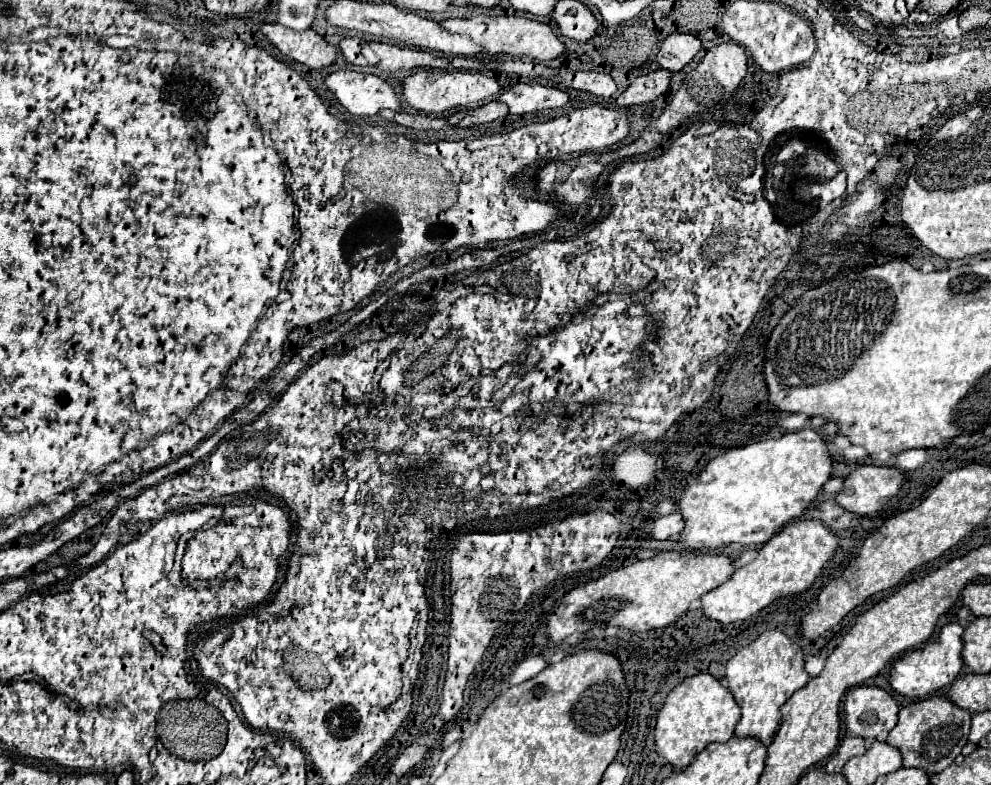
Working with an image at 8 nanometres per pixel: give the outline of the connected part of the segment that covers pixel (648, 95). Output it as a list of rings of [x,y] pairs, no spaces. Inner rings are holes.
[[[656,70],[652,74],[636,78],[626,92],[622,92],[616,102],[618,106],[634,106],[634,104],[648,104],[654,102],[658,96],[668,92],[668,86],[672,82],[672,72],[668,70]]]

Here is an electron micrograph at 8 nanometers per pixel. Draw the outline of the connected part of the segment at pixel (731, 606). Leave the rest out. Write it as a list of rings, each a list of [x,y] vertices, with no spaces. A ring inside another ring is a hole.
[[[796,520],[794,524],[786,524],[758,550],[758,556],[750,564],[736,570],[730,580],[700,598],[702,614],[708,620],[720,624],[748,620],[778,596],[798,594],[806,590],[822,574],[822,566],[834,556],[834,550],[838,548],[836,540],[838,538],[834,536],[834,532],[824,528],[820,520]],[[828,538],[834,540],[828,544]]]

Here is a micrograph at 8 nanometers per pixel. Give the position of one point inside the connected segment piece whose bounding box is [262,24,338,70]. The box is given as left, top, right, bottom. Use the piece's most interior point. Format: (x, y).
(308, 48)

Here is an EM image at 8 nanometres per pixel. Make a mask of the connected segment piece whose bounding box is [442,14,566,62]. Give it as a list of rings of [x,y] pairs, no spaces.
[[[480,14],[476,18],[468,18],[468,20],[444,20],[442,26],[448,32],[466,34],[474,42],[486,44],[488,54],[510,54],[516,58],[528,56],[538,62],[548,62],[566,52],[566,44],[556,38],[556,34],[552,32],[552,28],[548,24],[528,20],[522,16],[484,16],[484,14]]]

